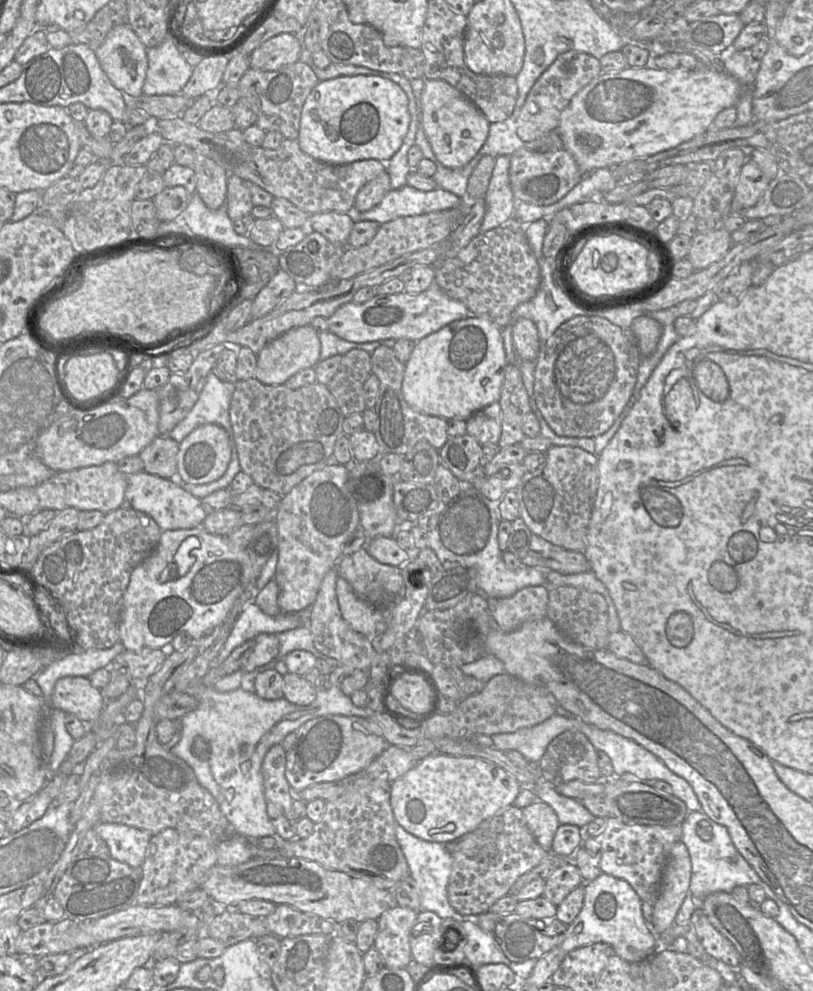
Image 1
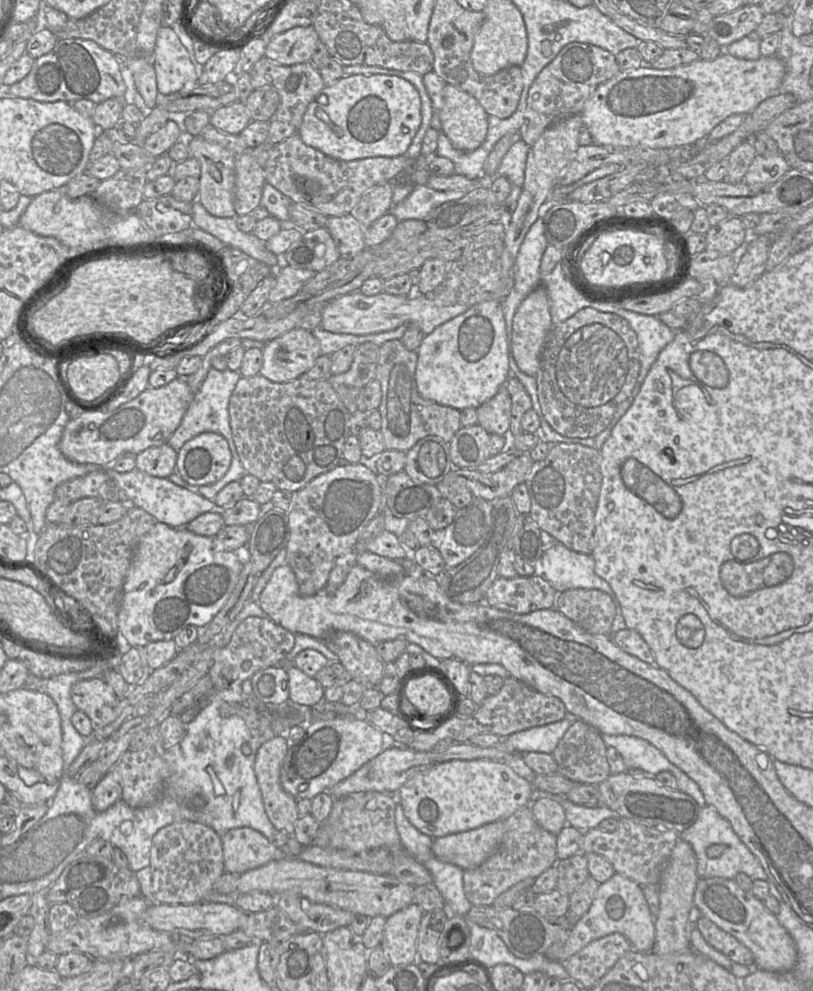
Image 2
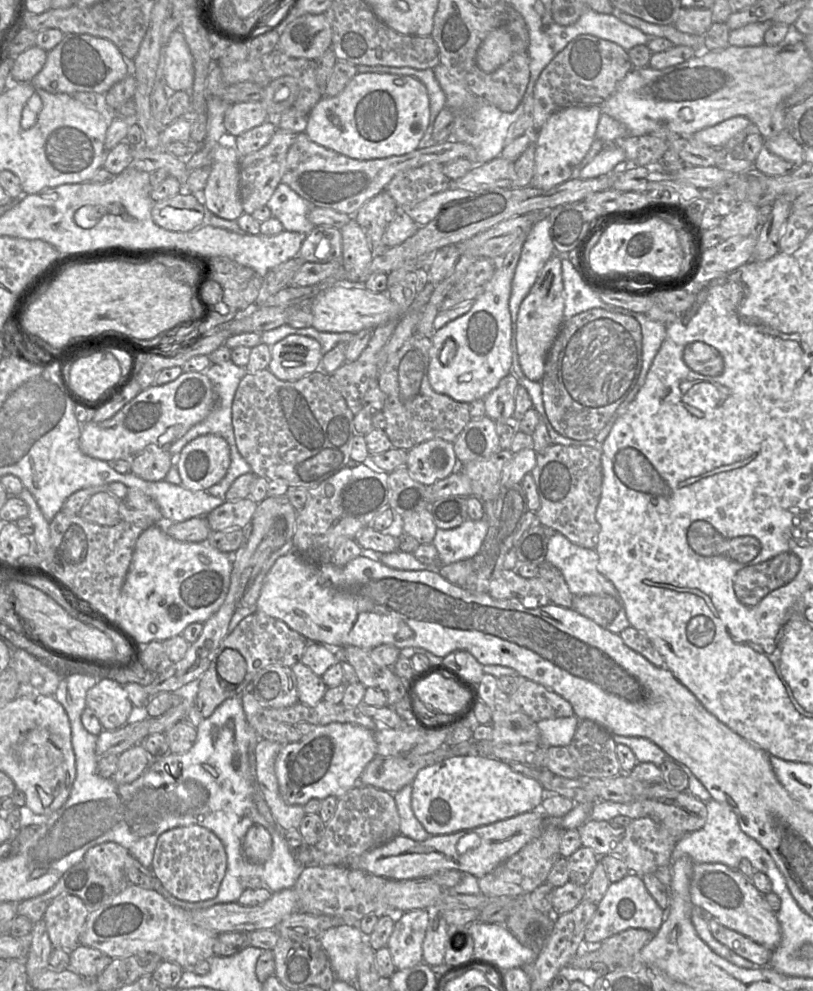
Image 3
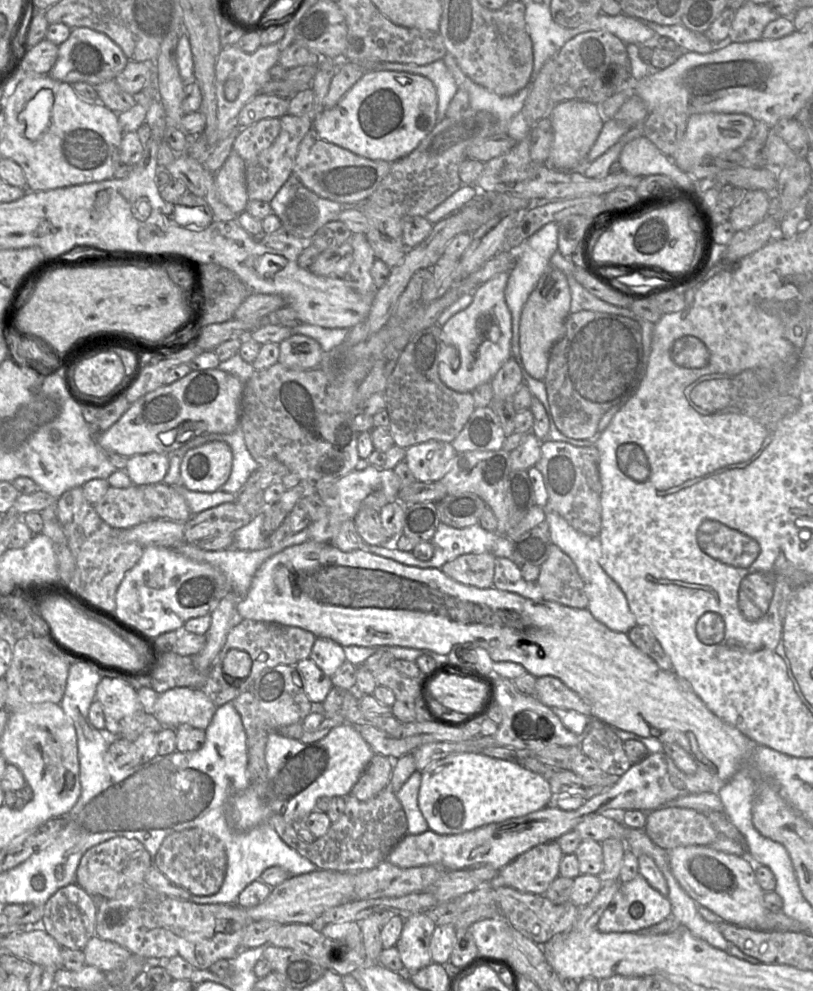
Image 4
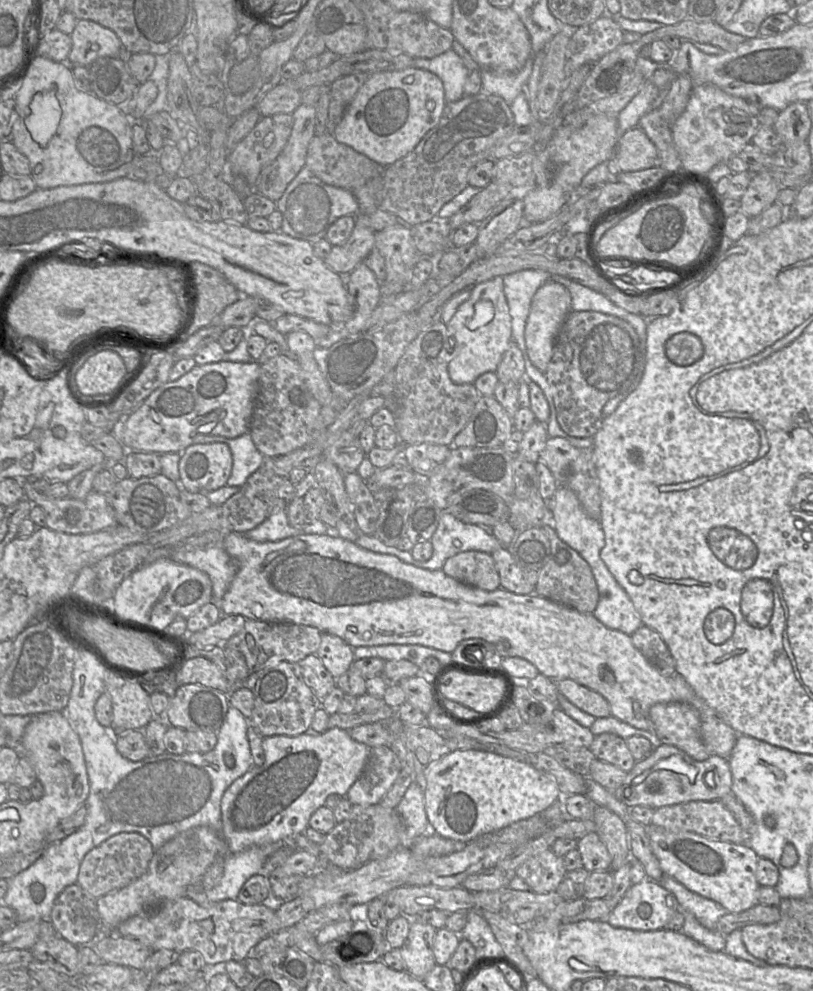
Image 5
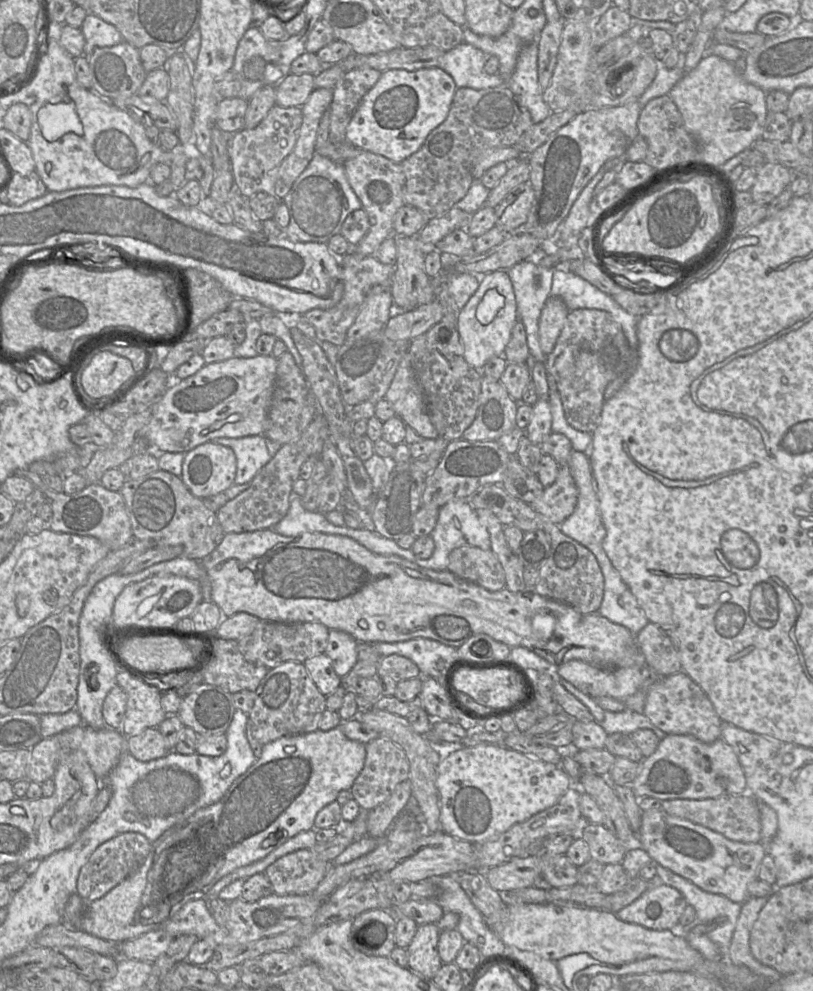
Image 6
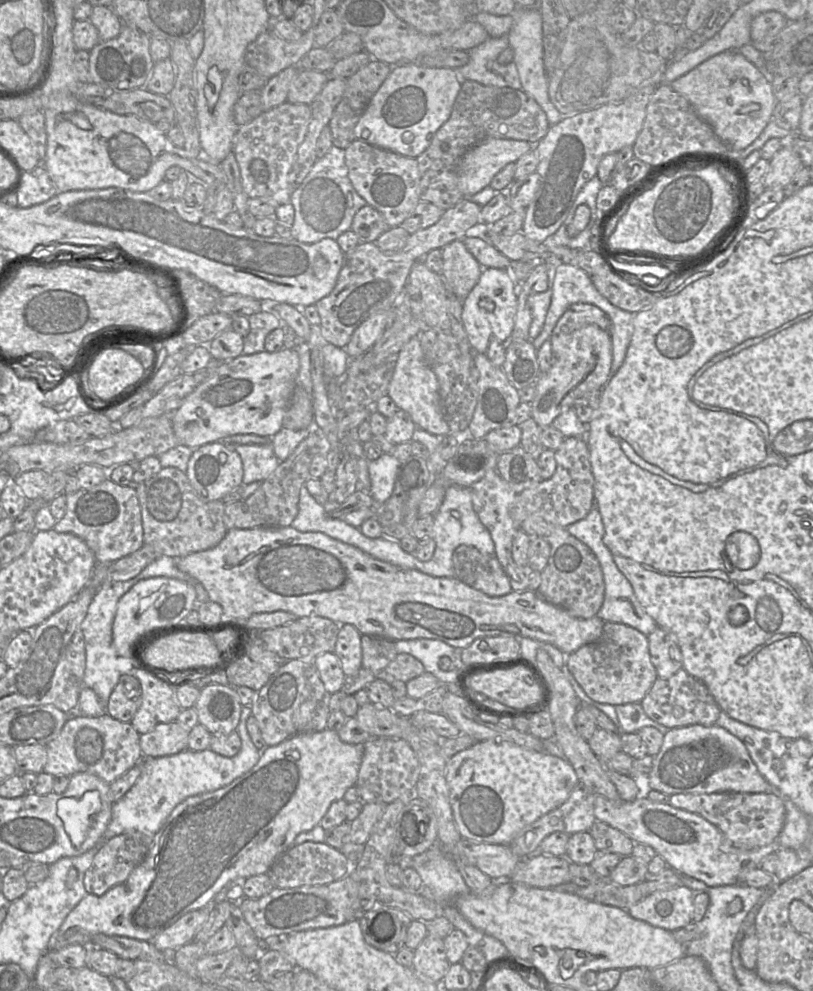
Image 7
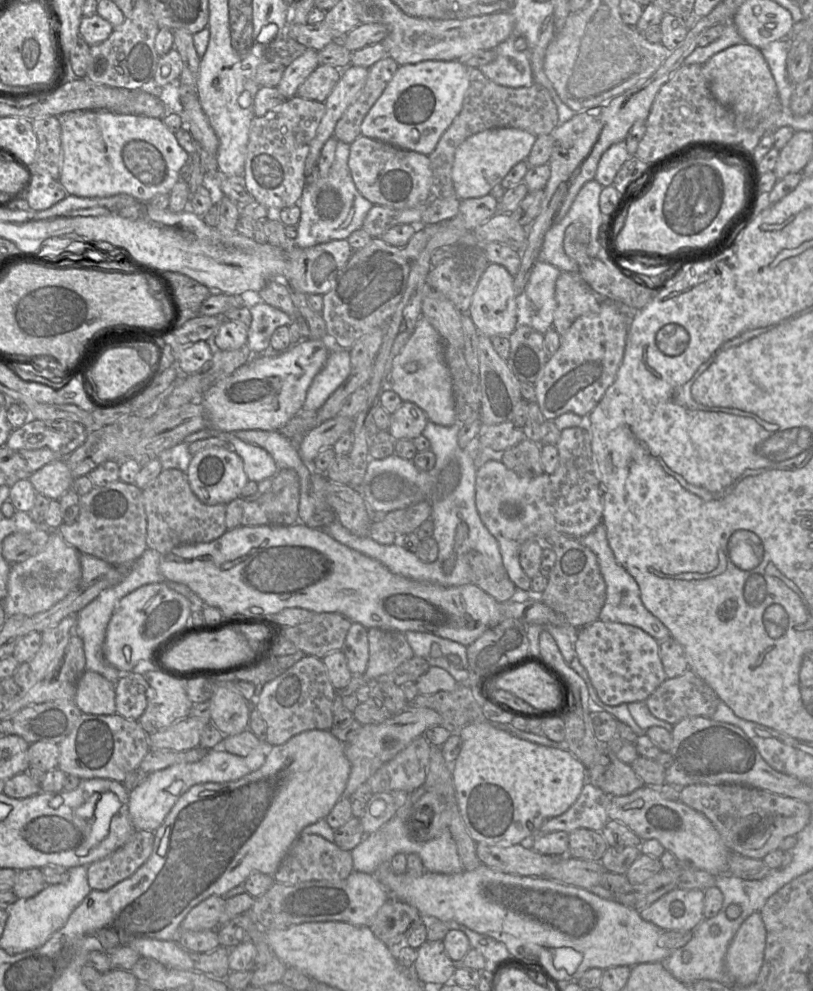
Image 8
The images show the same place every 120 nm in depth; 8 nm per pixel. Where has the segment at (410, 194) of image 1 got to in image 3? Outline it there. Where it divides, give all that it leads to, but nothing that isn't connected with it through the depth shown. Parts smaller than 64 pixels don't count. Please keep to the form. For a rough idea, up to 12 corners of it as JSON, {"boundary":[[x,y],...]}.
{"boundary":[[447,189],[404,210],[420,227],[473,191]]}

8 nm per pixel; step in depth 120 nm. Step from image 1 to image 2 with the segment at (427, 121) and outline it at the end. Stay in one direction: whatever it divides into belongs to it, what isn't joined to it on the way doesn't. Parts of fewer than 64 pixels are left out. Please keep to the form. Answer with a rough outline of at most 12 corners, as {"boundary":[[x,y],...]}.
{"boundary":[[446,84],[441,132],[458,150],[477,149],[488,114]]}

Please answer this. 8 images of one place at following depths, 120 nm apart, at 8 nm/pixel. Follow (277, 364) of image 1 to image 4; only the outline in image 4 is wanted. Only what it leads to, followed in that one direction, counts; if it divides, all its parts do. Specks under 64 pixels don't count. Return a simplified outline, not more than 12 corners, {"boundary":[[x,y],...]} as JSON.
{"boundary":[[300,334],[282,341],[278,362],[292,370],[318,368],[324,354]]}

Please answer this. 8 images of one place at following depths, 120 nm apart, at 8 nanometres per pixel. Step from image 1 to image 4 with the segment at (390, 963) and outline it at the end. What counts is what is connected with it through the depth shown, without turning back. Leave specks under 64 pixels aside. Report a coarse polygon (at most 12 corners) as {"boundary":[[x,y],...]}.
{"boundary":[[425,912],[404,919],[395,947],[406,972],[432,962],[435,927]]}

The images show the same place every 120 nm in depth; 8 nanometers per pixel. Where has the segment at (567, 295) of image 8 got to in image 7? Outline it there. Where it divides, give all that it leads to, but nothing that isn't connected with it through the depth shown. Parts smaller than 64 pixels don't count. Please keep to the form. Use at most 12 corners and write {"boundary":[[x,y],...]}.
{"boundary":[[571,305],[558,320],[550,341],[554,360],[572,334],[588,325],[610,331],[599,307]]}

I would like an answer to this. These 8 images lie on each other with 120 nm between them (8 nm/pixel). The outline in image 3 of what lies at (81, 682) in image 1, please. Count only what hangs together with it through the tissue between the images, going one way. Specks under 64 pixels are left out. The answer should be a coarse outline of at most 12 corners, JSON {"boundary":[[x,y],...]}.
{"boundary":[[100,679],[86,706],[104,730],[119,729],[140,712],[124,686]]}

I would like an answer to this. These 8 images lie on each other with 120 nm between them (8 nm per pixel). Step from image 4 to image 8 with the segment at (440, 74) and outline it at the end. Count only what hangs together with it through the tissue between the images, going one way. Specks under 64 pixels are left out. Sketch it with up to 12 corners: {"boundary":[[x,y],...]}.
{"boundary":[[513,33],[479,69],[498,85],[535,82],[528,47],[518,51]]}

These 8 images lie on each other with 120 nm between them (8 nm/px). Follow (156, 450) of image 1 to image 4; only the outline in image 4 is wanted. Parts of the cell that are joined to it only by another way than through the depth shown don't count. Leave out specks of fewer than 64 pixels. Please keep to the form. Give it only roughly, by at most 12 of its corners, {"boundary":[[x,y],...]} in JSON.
{"boundary":[[146,453],[128,457],[132,484],[161,483],[169,456]]}

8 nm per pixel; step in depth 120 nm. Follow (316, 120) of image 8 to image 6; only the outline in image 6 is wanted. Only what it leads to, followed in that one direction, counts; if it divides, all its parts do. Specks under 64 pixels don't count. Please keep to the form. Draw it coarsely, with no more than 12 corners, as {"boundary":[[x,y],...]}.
{"boundary":[[275,105],[229,136],[234,188],[274,196],[301,107]]}

